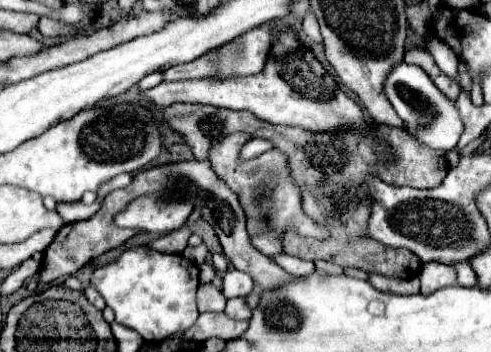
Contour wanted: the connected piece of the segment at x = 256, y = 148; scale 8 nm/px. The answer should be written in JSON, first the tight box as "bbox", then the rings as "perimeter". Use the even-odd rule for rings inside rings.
{"bbox":[242,139,274,159],"perimeter":[[[252,139],[248,145],[244,145],[242,157],[244,157],[244,159],[258,157],[262,151],[268,151],[268,149],[272,149],[272,147],[274,147],[274,145],[270,145],[266,139]]]}

